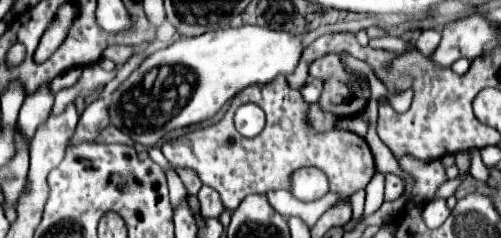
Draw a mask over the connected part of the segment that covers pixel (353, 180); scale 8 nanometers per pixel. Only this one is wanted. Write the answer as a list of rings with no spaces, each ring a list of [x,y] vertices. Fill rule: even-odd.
[[[279,75],[267,85],[255,83],[243,89],[217,125],[191,131],[183,139],[167,141],[161,151],[175,169],[179,165],[195,169],[203,185],[213,187],[229,211],[235,211],[243,197],[251,193],[267,193],[269,189],[289,191],[291,175],[303,167],[321,169],[329,179],[329,191],[337,193],[339,201],[349,201],[351,195],[365,189],[375,175],[371,149],[363,137],[349,131],[335,129],[327,133],[315,133],[305,123],[305,111],[307,103],[303,101],[301,93],[289,87],[285,75]],[[245,103],[255,103],[267,113],[267,125],[255,139],[241,137],[233,125],[235,111]]]

